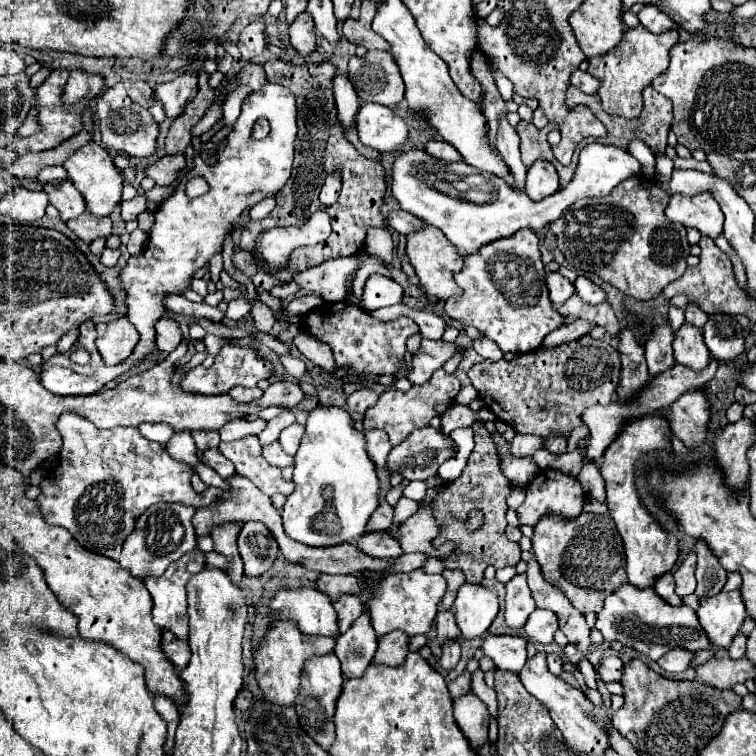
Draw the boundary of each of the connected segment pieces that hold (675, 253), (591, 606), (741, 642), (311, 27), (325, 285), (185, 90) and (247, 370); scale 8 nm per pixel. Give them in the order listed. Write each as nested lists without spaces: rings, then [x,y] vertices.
[[[629,178],[627,182],[621,182],[607,198],[583,198],[575,202],[559,216],[557,222],[551,222],[549,228],[557,238],[557,246],[563,252],[567,266],[577,274],[591,272],[621,292],[633,296],[635,300],[651,300],[661,294],[669,282],[681,278],[687,268],[685,260],[689,256],[689,242],[685,226],[667,220],[667,204],[669,194],[665,190],[641,178]]]
[[[583,512],[575,518],[545,514],[535,524],[531,540],[543,576],[561,588],[579,612],[599,612],[603,608],[603,598],[627,582],[623,542],[609,514]]]
[[[739,632],[739,634],[735,636],[735,640],[733,640],[731,648],[729,648],[729,654],[731,654],[731,658],[741,658],[741,656],[745,654],[745,642],[747,642],[747,636]]]
[[[303,12],[299,16],[299,20],[295,20],[289,26],[289,42],[293,46],[295,52],[299,52],[299,56],[309,56],[317,44],[315,44],[315,24],[311,22],[311,16],[307,12]]]
[[[365,254],[361,260],[355,255],[330,259],[319,266],[293,274],[293,282],[305,292],[321,294],[329,302],[341,302],[345,300],[345,282],[351,270],[357,270],[368,258],[369,255]]]
[[[181,74],[171,82],[155,86],[155,96],[163,102],[167,118],[175,120],[197,94],[197,74]]]
[[[225,346],[223,354],[217,354],[215,356],[215,362],[211,368],[203,368],[203,366],[195,366],[191,368],[183,380],[181,380],[181,388],[187,390],[187,392],[195,392],[195,394],[205,394],[205,396],[211,396],[211,394],[225,394],[229,392],[229,388],[233,386],[255,386],[259,380],[263,378],[271,378],[273,374],[273,364],[267,362],[263,356],[257,354],[255,348],[251,346]]]

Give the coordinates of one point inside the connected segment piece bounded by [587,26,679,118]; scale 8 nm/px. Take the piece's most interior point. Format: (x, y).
(641, 55)

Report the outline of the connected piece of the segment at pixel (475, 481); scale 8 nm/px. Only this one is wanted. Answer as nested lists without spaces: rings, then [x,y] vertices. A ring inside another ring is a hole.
[[[475,422],[475,448],[467,460],[465,470],[453,482],[443,484],[433,500],[433,514],[435,514],[437,522],[443,524],[443,532],[439,538],[433,540],[433,546],[441,546],[443,542],[453,540],[457,544],[457,550],[453,556],[445,558],[443,562],[445,564],[455,562],[455,568],[463,570],[463,574],[467,576],[467,582],[471,582],[471,584],[481,584],[483,570],[489,564],[495,568],[505,568],[505,566],[517,566],[517,562],[521,560],[519,544],[507,540],[507,536],[505,536],[505,526],[507,526],[505,500],[507,500],[509,492],[511,492],[511,484],[499,468],[499,456],[497,456],[495,442],[491,438],[491,434],[487,432],[485,424]],[[471,508],[485,512],[485,526],[477,532],[469,532],[465,526],[465,520],[467,520]]]

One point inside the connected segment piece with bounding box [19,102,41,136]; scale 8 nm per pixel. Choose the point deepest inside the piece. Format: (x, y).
(31, 125)

